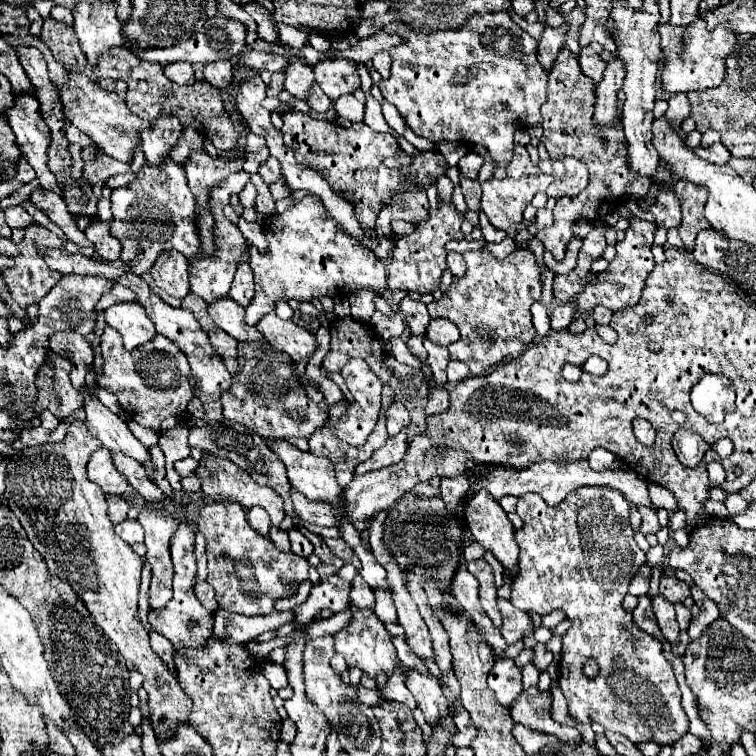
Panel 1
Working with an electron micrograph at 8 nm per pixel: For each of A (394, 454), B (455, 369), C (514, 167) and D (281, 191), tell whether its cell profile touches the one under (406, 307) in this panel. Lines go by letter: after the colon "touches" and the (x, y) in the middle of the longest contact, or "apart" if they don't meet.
A: apart
B: apart
C: apart
D: apart

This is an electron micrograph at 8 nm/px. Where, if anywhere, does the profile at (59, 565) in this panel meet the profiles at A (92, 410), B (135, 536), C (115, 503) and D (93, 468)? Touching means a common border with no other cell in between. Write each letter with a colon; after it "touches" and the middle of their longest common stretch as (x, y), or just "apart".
A: touches (92, 434)
B: touches (120, 536)
C: touches (107, 511)
D: touches (88, 476)

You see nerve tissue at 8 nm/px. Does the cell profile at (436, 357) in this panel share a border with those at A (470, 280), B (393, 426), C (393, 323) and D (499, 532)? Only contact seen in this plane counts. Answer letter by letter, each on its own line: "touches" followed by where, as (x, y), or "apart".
A: touches (449, 353)
B: apart
C: apart
D: apart

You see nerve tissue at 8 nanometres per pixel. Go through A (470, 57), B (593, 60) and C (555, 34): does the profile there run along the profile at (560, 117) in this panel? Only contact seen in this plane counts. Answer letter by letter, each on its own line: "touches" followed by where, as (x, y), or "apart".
A: touches (545, 97)
B: touches (584, 73)
C: touches (555, 59)

